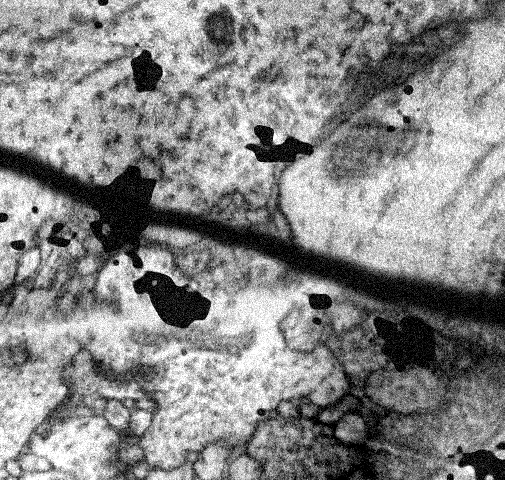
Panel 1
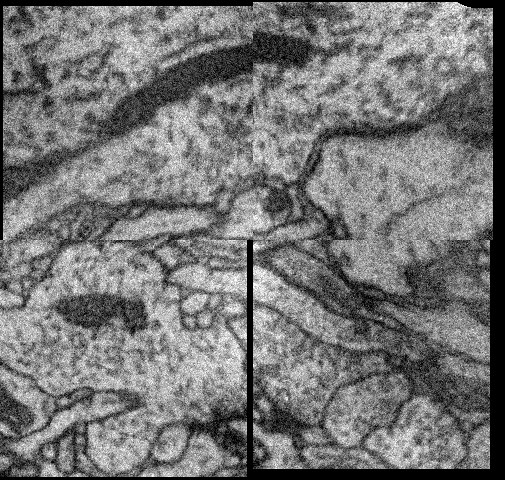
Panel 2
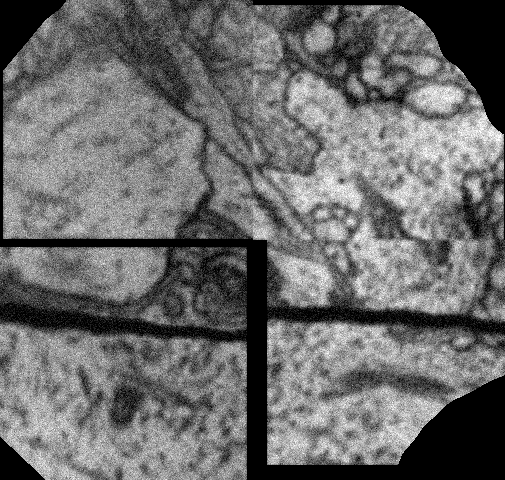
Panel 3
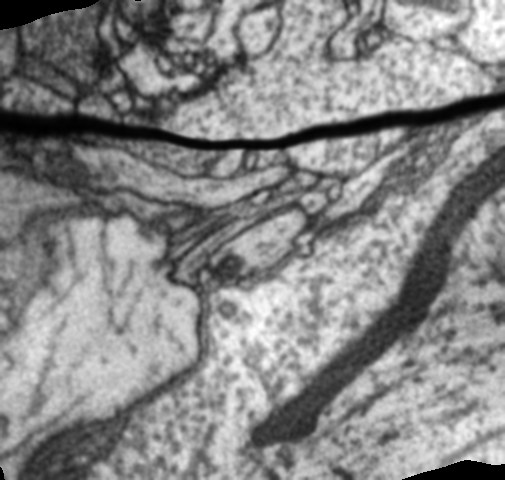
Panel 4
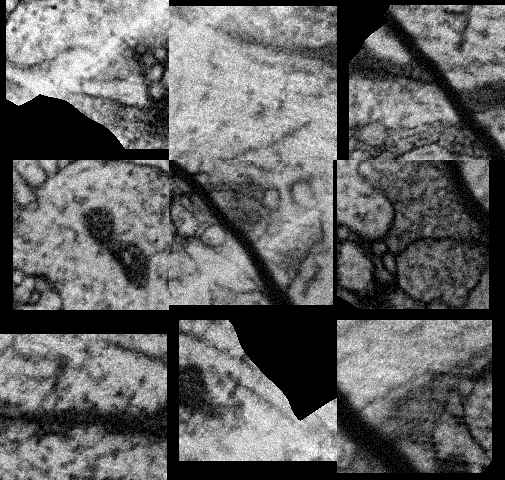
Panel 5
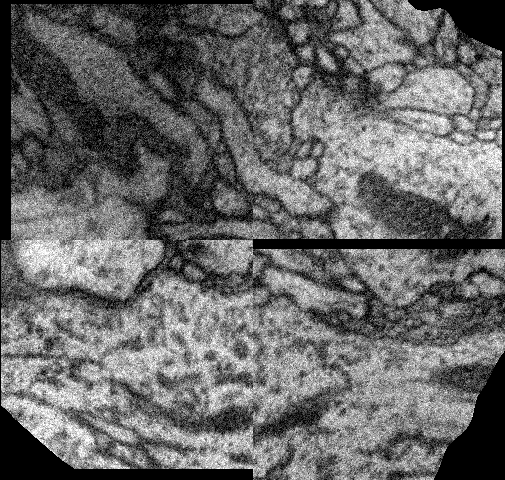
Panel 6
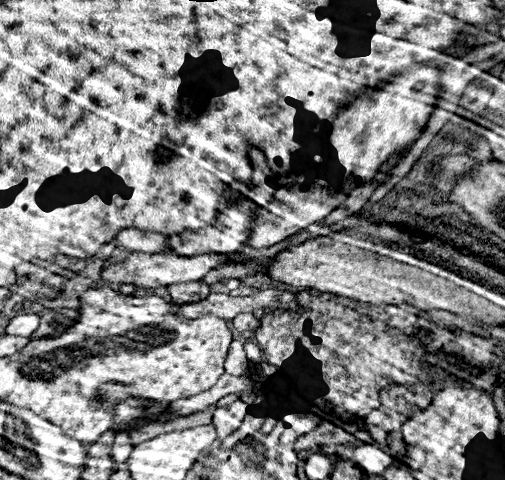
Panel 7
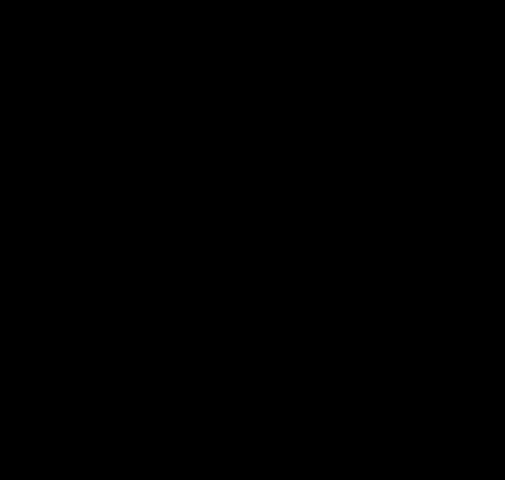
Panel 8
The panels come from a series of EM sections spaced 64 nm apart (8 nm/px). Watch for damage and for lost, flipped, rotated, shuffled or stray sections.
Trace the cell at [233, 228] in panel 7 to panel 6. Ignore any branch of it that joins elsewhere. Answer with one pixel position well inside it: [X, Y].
[307, 293]

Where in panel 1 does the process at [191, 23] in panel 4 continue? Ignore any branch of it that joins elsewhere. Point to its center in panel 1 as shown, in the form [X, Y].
[244, 470]

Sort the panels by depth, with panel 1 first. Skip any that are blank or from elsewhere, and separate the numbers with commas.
1, 3, 5, 4, 2, 6, 7

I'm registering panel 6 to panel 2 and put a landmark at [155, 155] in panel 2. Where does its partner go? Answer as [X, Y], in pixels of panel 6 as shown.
[318, 363]

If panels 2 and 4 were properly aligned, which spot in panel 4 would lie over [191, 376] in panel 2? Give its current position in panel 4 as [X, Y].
[254, 112]

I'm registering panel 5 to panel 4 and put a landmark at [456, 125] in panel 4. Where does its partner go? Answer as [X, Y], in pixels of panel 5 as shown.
[397, 140]

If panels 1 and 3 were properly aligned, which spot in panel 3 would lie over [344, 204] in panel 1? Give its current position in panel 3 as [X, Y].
[121, 228]

